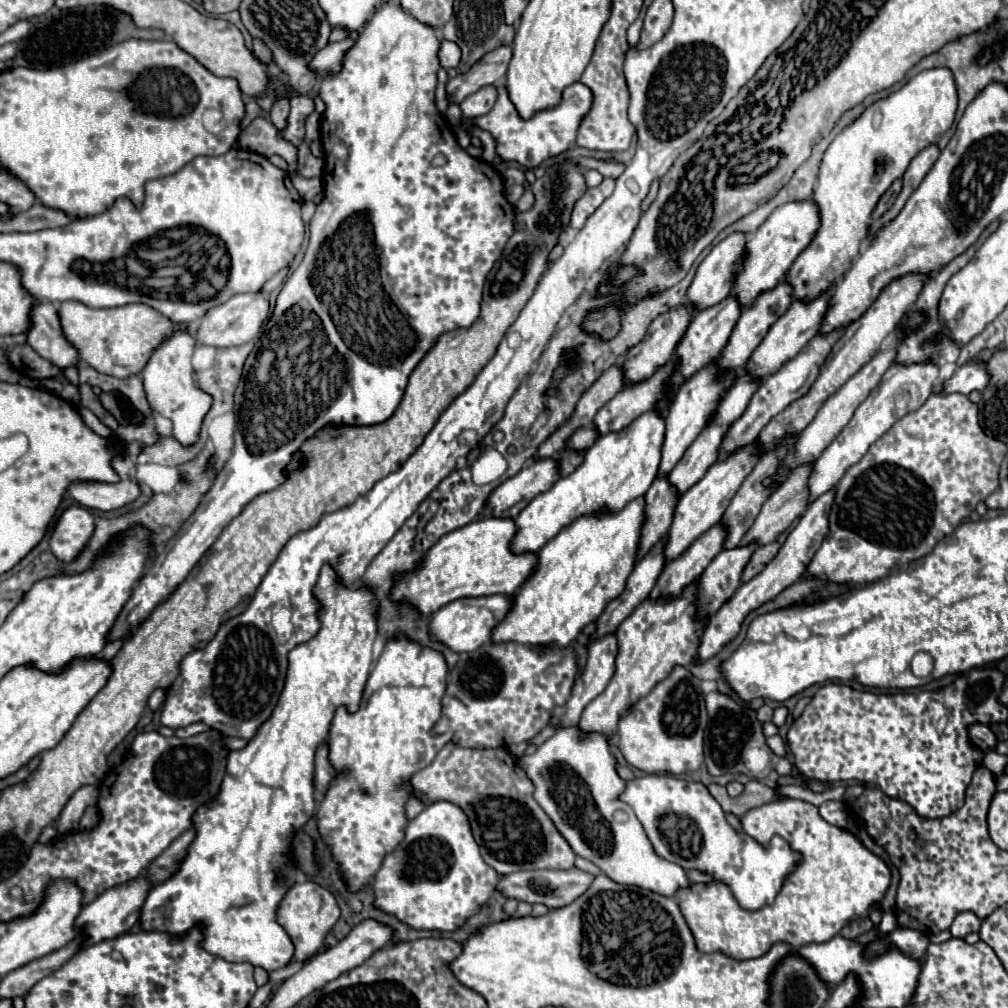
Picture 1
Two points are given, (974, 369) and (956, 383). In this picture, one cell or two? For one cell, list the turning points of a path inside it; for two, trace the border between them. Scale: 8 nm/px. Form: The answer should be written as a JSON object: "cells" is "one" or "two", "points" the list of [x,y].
{"cells":"one","points":[[964,372]]}

